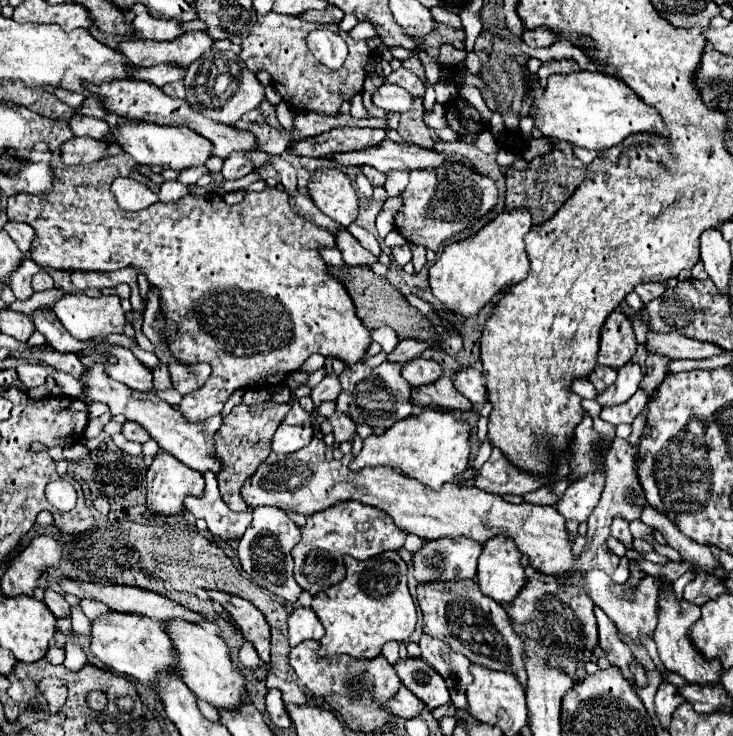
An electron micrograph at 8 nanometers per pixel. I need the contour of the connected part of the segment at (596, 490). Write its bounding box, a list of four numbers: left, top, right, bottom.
[556,470,606,522]

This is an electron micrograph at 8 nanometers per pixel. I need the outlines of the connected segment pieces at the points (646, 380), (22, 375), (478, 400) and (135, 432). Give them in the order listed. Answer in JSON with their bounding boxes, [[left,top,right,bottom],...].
[[640,354,670,396],[16,364,48,388],[452,368,488,406],[122,422,150,444]]

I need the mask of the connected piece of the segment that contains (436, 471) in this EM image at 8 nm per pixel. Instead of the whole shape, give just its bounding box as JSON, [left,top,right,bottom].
[350,408,470,490]

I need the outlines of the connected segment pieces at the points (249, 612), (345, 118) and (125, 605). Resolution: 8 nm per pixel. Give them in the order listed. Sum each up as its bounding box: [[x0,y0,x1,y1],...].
[[208,590,270,662],[292,102,388,140],[58,580,206,624]]

